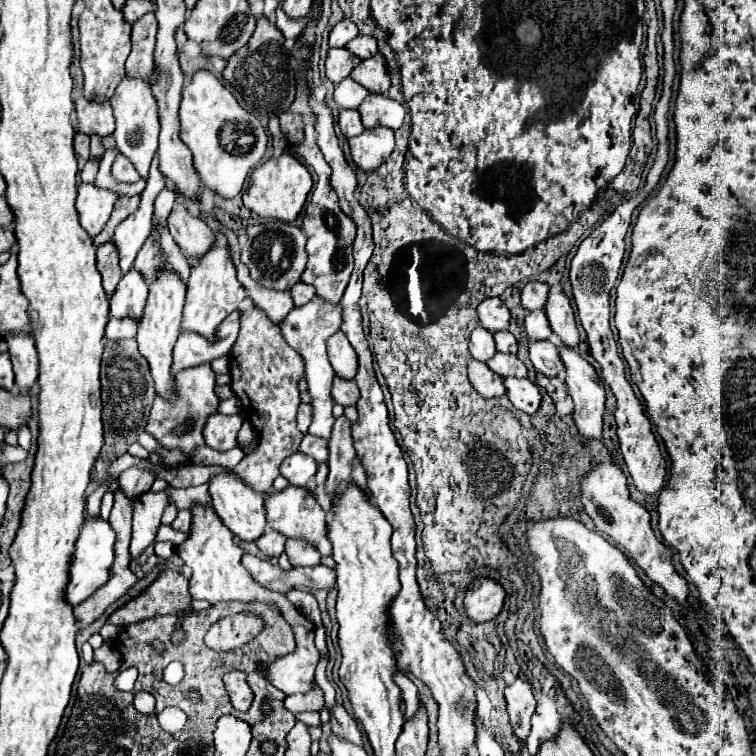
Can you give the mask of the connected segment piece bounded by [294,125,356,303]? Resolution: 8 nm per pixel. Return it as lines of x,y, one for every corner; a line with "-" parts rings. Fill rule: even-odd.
304,125
304,133
306,139
302,145
294,147
294,151
312,165
312,169
318,175
318,183
316,189
312,191
306,211
304,211
304,221
302,221
302,229
306,233
306,253
308,253
308,265
306,271
302,273
302,283
314,285
318,297
326,299
328,303
338,303
344,295
344,289
350,281
352,269
354,269
354,257
352,257
352,243
356,237
356,225
350,217
344,215
344,211
338,205
338,195
330,185
330,175
332,169
326,163
318,143
316,143
316,129
314,125

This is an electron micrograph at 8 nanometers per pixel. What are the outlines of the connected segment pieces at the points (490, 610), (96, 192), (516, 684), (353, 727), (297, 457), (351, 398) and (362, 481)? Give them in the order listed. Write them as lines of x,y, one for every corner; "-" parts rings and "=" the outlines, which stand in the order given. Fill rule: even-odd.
478,577
468,587
468,593
464,599
466,613
476,623
492,621
502,611
504,597
506,597
506,591
496,579
=
80,183
76,211
80,215
80,225
90,237
96,237
104,229
106,221
112,215
116,199
118,195
108,189
98,189
92,183
=
514,679
506,687
504,693
506,693
506,703
508,703
508,717
510,717
512,733
524,745
530,735
530,727
532,727
530,717
536,709
536,699
532,695
532,687
530,687
530,683
526,683
522,679
=
334,703
330,707
330,717
332,717
332,731
334,733
338,733
340,737
346,737
348,741
354,741
356,745
362,745
362,735
358,731
358,725
356,725
354,717
348,715
348,711
342,705
=
294,453
290,457
286,457
282,461
282,467
280,467
280,475
284,475
290,485
308,485
308,481
316,475
316,461
304,453
=
334,377
332,399
334,399
334,403
338,403
342,407
356,405
356,401
358,401
358,385
356,385
356,381
=
354,459
354,483
358,485
358,489
362,489
370,497
370,489
368,489
368,483
366,483
366,473
360,467
360,461
358,459

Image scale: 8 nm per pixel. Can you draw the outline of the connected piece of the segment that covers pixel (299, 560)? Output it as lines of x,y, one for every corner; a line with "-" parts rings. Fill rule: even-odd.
286,539
286,555
292,567
320,565
320,553
308,541
302,539

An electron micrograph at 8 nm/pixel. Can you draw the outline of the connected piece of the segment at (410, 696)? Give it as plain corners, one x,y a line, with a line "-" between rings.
396,673
396,683
400,685
402,689
402,697
404,697
404,707
406,707
406,719
412,719
418,709
420,709
420,703
418,703
418,689
416,685
404,675
404,673

